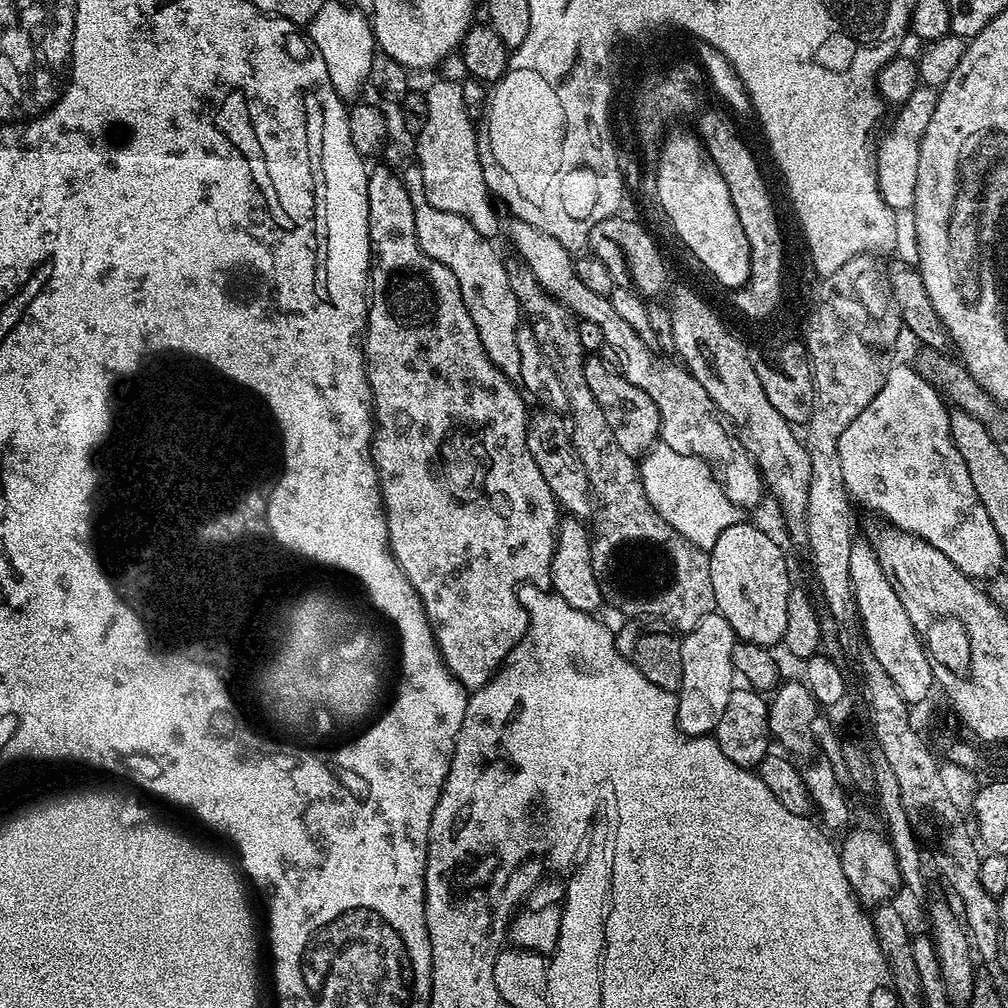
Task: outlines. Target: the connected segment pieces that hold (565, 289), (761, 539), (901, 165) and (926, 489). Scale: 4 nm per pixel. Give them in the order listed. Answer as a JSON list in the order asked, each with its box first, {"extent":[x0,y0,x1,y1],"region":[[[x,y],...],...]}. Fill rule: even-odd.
[{"extent":[506,218,765,509],"region":[[[515,218],[509,221],[506,224],[506,236],[508,232],[516,247],[513,248],[515,253],[530,266],[530,270],[534,270],[534,276],[538,278],[538,282],[542,282],[544,291],[549,292],[556,300],[561,300],[572,311],[573,316],[586,322],[594,322],[594,326],[602,330],[604,343],[617,350],[625,378],[634,382],[638,390],[646,390],[650,402],[654,402],[660,415],[660,440],[663,444],[683,456],[696,456],[699,460],[705,460],[724,487],[725,494],[741,509],[752,508],[760,499],[765,499],[764,481],[760,479],[756,464],[718,415],[710,394],[702,390],[702,386],[688,369],[676,362],[667,364],[666,361],[659,360],[664,358],[657,355],[649,341],[643,340],[632,329],[630,322],[625,322],[620,317],[608,296],[583,285],[582,278],[578,278],[576,273],[573,253],[564,248],[558,238],[550,238],[550,234],[530,226],[530,222]]]},{"extent":[708,522,794,648],"region":[[[741,522],[722,530],[708,552],[710,582],[714,586],[715,611],[724,616],[733,628],[737,641],[760,644],[764,648],[779,645],[786,634],[786,602],[792,592],[794,581],[788,577],[788,560],[784,552],[763,532],[752,524]]]},{"extent":[875,86,938,210],"region":[[[921,86],[906,98],[906,102],[895,109],[896,117],[888,128],[888,133],[881,138],[880,144],[875,145],[876,154],[876,181],[880,187],[880,193],[884,201],[894,210],[911,209],[914,203],[914,186],[918,182],[918,150],[922,138],[926,134],[926,126],[930,126],[930,118],[934,115],[934,106],[938,106],[938,92],[935,87]]]},{"extent":[838,367,1006,582],"region":[[[915,367],[887,369],[884,385],[868,406],[846,427],[838,442],[841,455],[842,478],[845,490],[855,503],[877,512],[894,528],[912,532],[918,538],[930,542],[950,562],[959,564],[967,576],[977,582],[1001,575],[1006,550],[999,540],[998,531],[990,522],[986,509],[979,501],[978,493],[966,470],[957,446],[951,440],[949,409],[941,393],[917,371]]]}]

